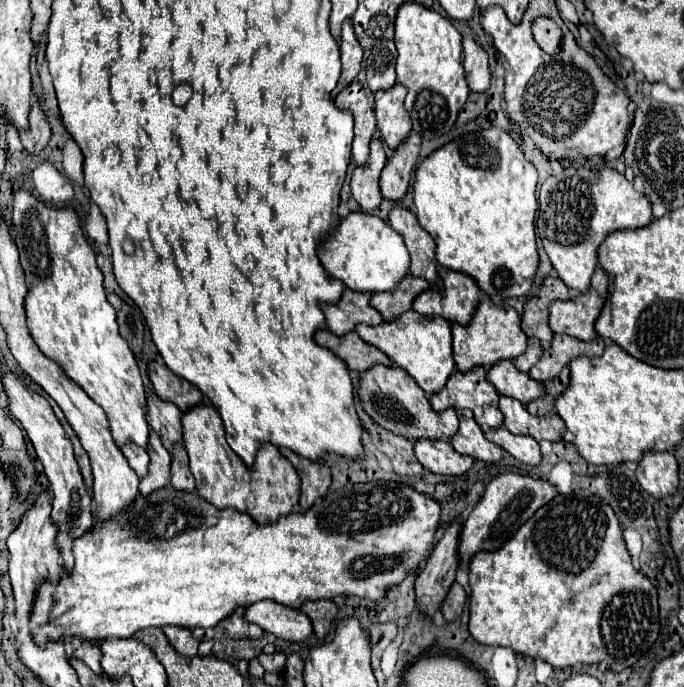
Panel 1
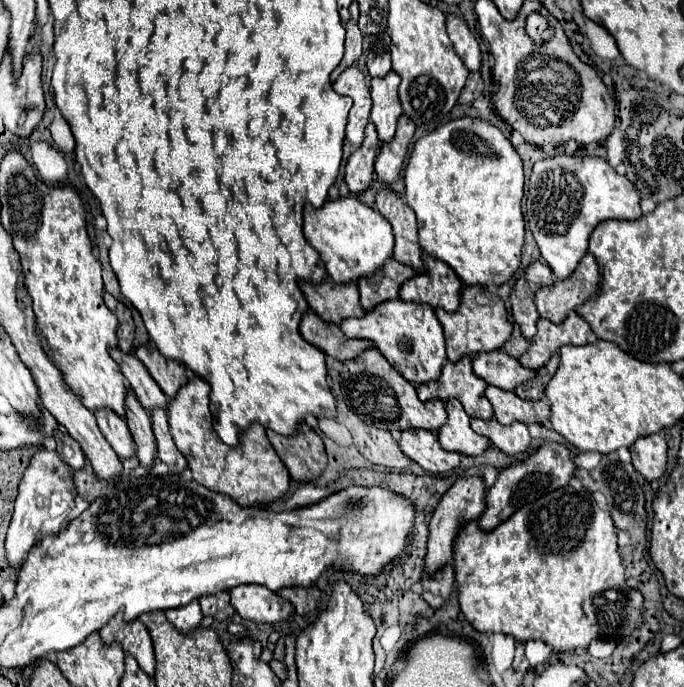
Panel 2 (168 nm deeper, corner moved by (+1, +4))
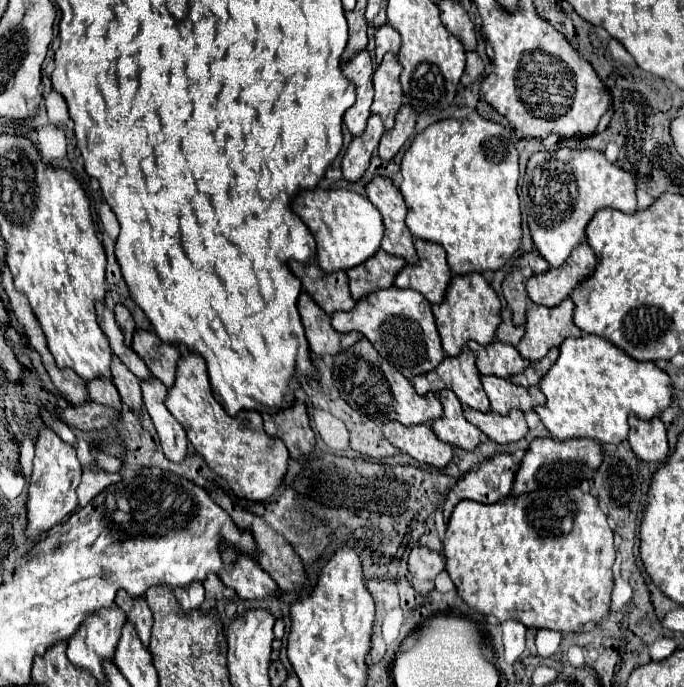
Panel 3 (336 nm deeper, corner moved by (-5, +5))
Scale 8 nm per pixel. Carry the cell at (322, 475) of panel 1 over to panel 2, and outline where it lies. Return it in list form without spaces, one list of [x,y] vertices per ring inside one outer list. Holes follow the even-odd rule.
[[[305,422],[299,424],[297,432],[291,436],[281,436],[277,432],[267,430],[269,442],[273,444],[279,458],[289,468],[289,474],[297,482],[311,482],[321,476],[327,466],[325,446]]]

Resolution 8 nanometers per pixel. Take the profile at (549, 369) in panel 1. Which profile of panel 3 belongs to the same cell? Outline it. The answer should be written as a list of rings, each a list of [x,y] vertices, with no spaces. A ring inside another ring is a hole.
[[[565,299],[557,307],[531,305],[527,309],[525,337],[517,345],[521,357],[529,361],[543,359],[551,347],[559,347],[567,337],[581,337],[579,327],[573,323],[575,305]]]

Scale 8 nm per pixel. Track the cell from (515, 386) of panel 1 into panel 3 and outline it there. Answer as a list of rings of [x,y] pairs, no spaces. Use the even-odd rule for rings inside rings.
[[[471,341],[469,349],[475,353],[479,361],[477,369],[481,375],[497,375],[509,379],[511,375],[521,373],[525,371],[525,367],[529,367],[529,361],[523,359],[513,345],[501,341],[493,341],[487,347],[481,347],[479,343]]]

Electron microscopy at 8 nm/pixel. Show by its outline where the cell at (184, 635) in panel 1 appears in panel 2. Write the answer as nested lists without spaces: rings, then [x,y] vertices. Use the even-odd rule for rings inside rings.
[[[193,600],[191,604],[183,606],[183,608],[171,608],[171,612],[165,612],[167,620],[179,630],[179,632],[189,632],[195,626],[199,626],[203,614],[199,608],[199,602]]]

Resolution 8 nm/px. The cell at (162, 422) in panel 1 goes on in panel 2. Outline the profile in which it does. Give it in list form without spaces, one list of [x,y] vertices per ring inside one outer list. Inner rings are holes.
[[[119,352],[115,356],[123,376],[127,378],[129,386],[135,390],[141,406],[145,410],[153,410],[153,408],[167,408],[167,396],[161,392],[161,388],[157,386],[157,382],[151,378],[151,374],[147,372],[147,368],[133,356],[133,354],[123,354]]]

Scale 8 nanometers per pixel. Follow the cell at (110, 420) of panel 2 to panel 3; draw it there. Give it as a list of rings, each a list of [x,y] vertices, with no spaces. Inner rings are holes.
[[[93,379],[93,383],[89,383],[89,399],[105,405],[105,407],[115,407],[121,413],[121,399],[119,399],[119,391],[115,389],[115,385],[111,381],[105,379]]]

